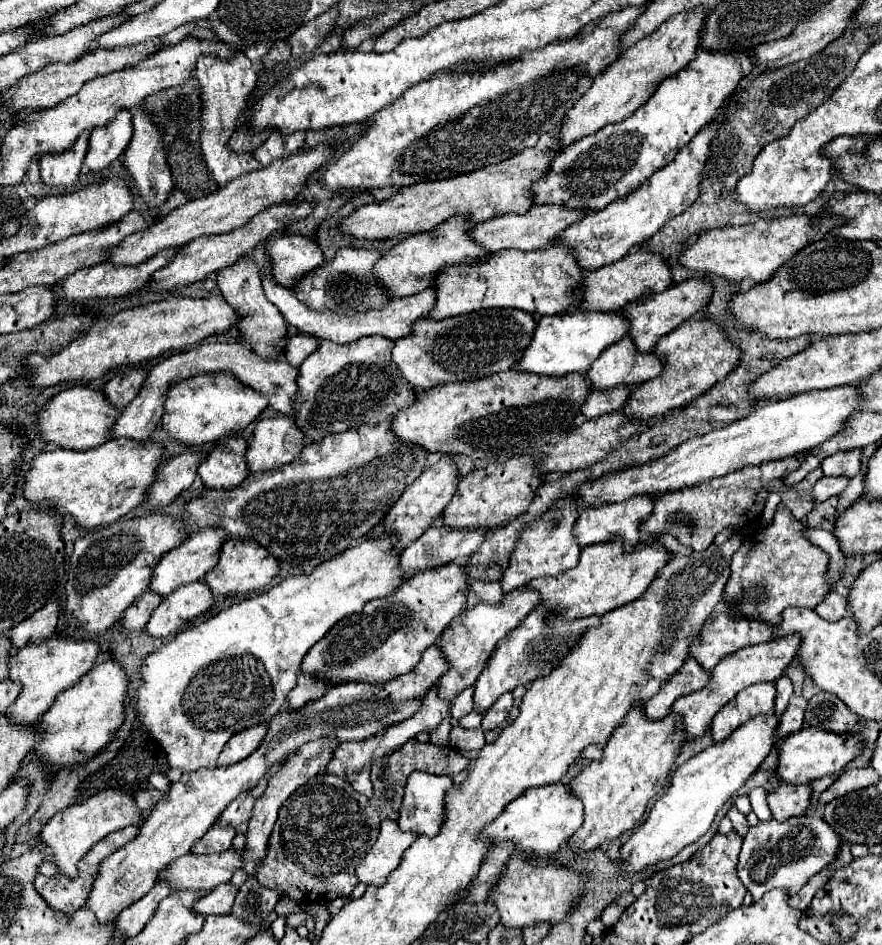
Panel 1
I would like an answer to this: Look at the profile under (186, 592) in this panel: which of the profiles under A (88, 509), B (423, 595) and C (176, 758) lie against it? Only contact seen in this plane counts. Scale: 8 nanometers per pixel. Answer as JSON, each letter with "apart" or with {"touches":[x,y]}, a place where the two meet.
{"A":"apart","B":"apart","C":{"touches":[178,631]}}

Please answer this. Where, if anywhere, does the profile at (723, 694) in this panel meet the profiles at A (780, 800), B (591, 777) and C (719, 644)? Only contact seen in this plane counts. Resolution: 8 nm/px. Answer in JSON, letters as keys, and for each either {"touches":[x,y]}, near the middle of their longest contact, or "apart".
{"A":"apart","B":{"touches":[680,723]},"C":{"touches":[737,651]}}

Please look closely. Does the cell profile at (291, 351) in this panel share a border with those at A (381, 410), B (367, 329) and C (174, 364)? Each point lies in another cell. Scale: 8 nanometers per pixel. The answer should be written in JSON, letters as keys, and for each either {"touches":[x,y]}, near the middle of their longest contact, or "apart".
{"A":{"touches":[307,356]},"B":{"touches":[304,333]},"C":{"touches":[289,364]}}

